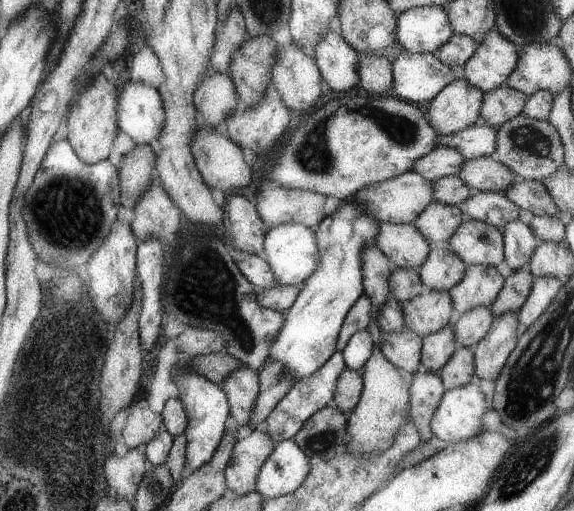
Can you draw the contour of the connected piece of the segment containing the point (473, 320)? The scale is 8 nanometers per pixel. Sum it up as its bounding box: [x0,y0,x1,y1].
[454,306,494,351]

